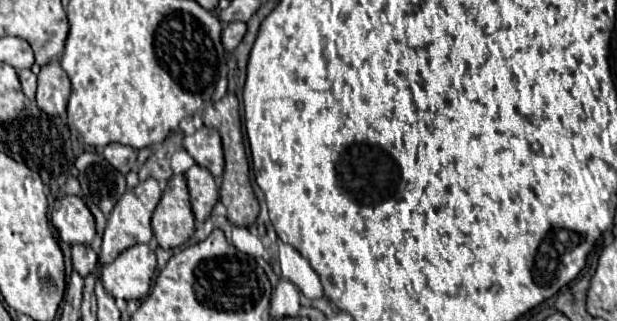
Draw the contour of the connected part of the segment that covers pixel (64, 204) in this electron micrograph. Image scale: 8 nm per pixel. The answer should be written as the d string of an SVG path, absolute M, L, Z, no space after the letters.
M65 196L55 202L51 222L57 234L67 244L91 246L95 238L95 218L79 196Z

